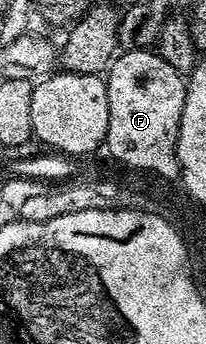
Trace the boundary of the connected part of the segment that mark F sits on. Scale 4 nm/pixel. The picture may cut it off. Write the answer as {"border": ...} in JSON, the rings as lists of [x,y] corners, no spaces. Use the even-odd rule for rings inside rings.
{"border":[[[130,49],[121,52],[113,60],[106,73],[108,82],[108,106],[110,119],[108,120],[108,136],[106,149],[117,162],[135,162],[135,165],[156,168],[160,173],[180,177],[180,161],[176,157],[176,140],[180,134],[180,120],[184,106],[185,78],[178,70],[166,63],[156,51],[147,49]]]}

